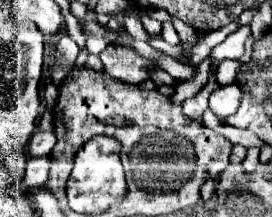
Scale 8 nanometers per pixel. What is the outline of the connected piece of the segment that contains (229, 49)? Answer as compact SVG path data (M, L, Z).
M240 26L234 34L230 34L222 44L218 44L212 52L210 52L210 62L216 62L216 66L212 66L212 74L216 76L216 70L218 70L218 64L224 60L224 58L242 58L244 56L244 44L246 40L250 38L252 30L250 26Z

